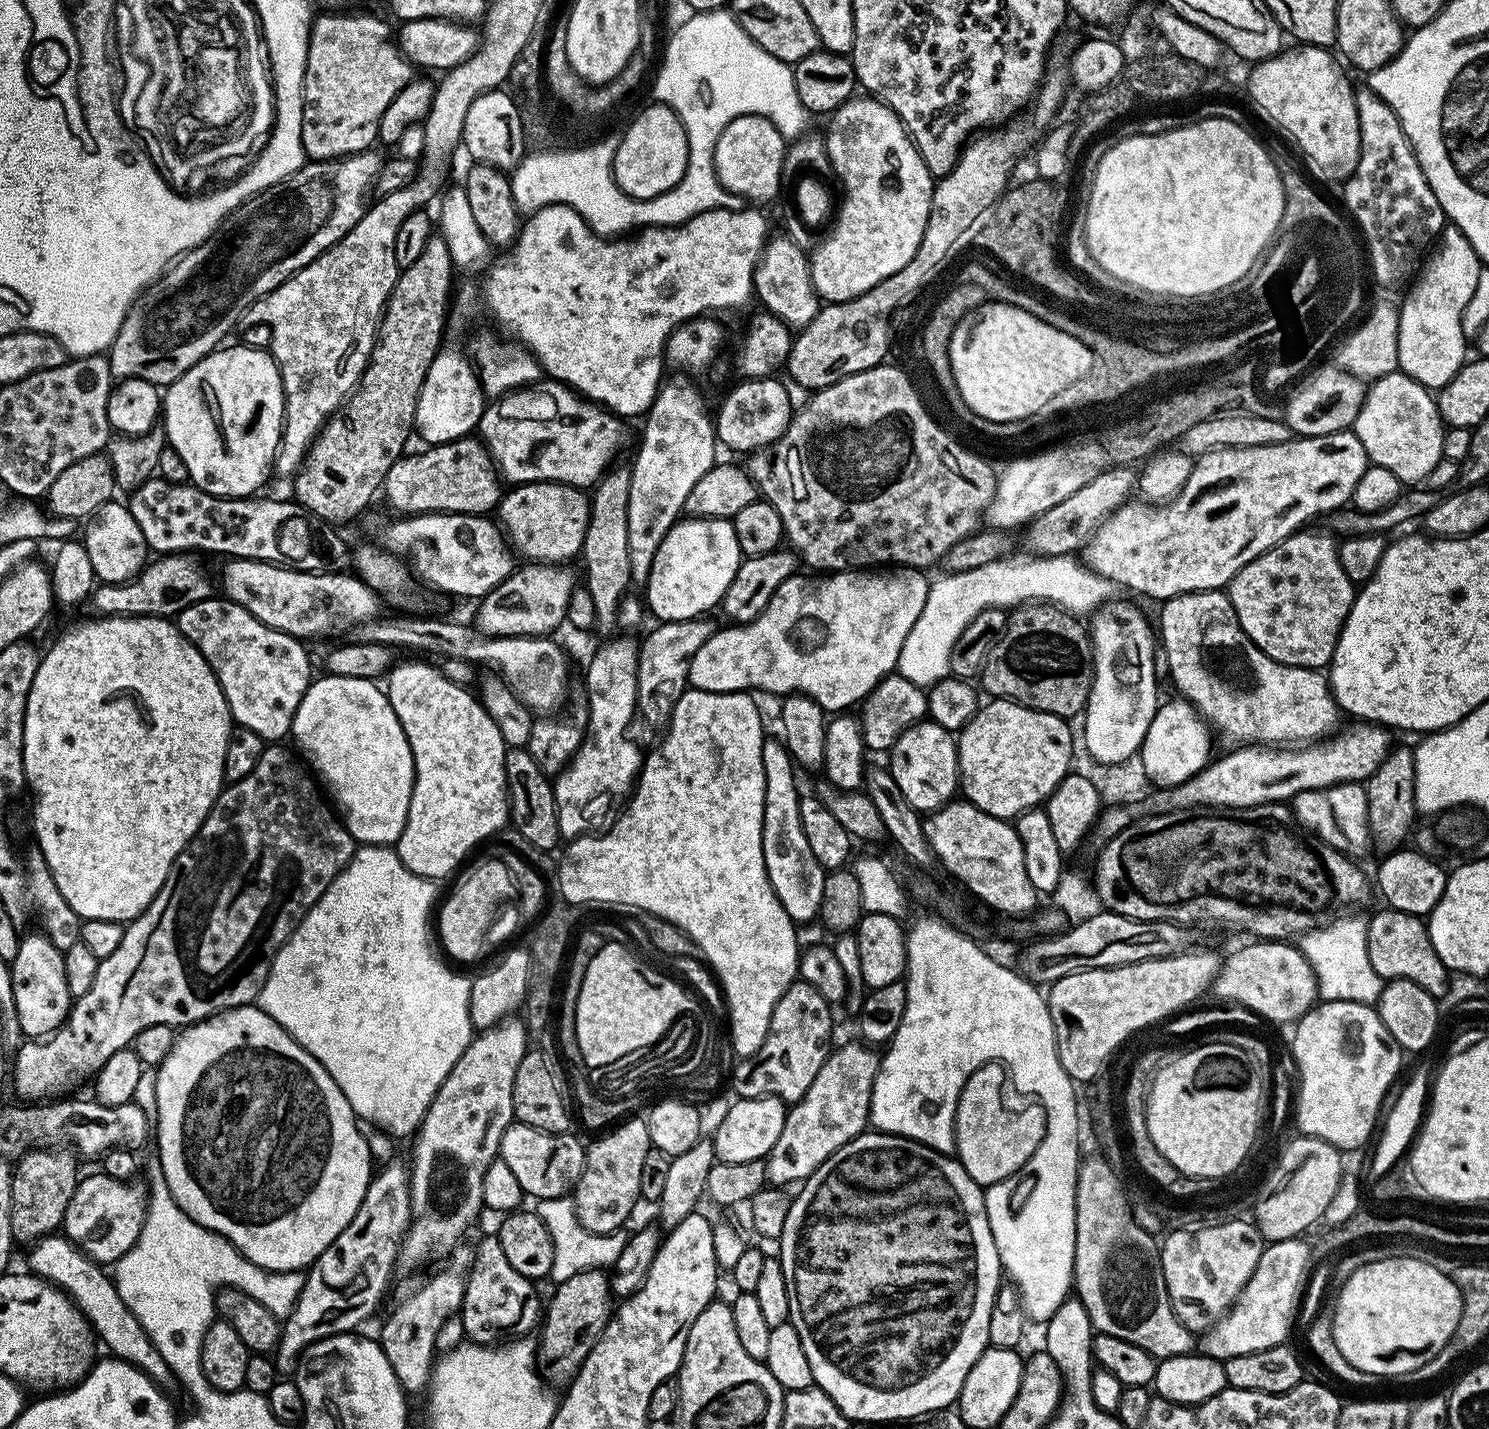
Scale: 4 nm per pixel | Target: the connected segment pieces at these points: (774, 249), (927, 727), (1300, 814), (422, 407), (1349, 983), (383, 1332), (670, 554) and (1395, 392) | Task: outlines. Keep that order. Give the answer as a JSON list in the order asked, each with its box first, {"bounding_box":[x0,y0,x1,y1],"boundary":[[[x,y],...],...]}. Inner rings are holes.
[{"bounding_box":[752,234,822,330],"boundary":[[[785,234],[769,235],[760,252],[756,273],[752,279],[755,299],[761,300],[763,307],[788,325],[789,329],[799,330],[808,325],[819,314],[822,301],[812,285],[812,275],[808,261],[809,253],[800,249]]]},{"bounding_box":[887,722,960,814],"boundary":[[[921,722],[910,726],[898,742],[887,753],[887,771],[891,772],[894,782],[898,782],[898,790],[902,790],[902,798],[910,802],[914,811],[921,814],[936,812],[944,804],[953,803],[960,787],[960,767],[958,766],[958,750],[956,736],[942,726],[931,722]]]},{"bounding_box":[1290,784,1373,858],"boundary":[[[1335,784],[1329,788],[1306,790],[1292,797],[1290,807],[1300,822],[1300,827],[1315,834],[1319,840],[1353,858],[1361,858],[1373,847],[1368,825],[1368,803],[1364,793],[1365,785]]]},{"bounding_box":[416,350,486,445],"boundary":[[[442,350],[434,362],[430,362],[430,370],[426,370],[416,407],[416,428],[425,445],[463,440],[477,431],[486,407],[486,397],[473,361],[465,353],[464,356],[460,352]]]},{"bounding_box":[1298,914,1382,1005],"boundary":[[[1352,914],[1341,915],[1322,928],[1305,932],[1299,937],[1298,947],[1314,970],[1316,991],[1321,1001],[1353,1000],[1359,1004],[1375,1005],[1380,999],[1382,981],[1374,966],[1370,966],[1370,954],[1366,950],[1368,920],[1348,915]]]},{"bounding_box":[378,1246,472,1393],"boundary":[[[457,1246],[452,1249],[444,1268],[440,1268],[421,1288],[416,1288],[388,1317],[380,1328],[378,1343],[386,1354],[394,1374],[405,1393],[423,1393],[434,1375],[434,1357],[437,1355],[438,1330],[459,1313],[464,1297],[464,1281],[468,1279],[468,1268],[472,1265],[471,1247]]]},{"bounding_box":[646,518,740,621],"boundary":[[[681,518],[675,526],[662,538],[662,546],[658,546],[658,554],[654,554],[654,566],[648,575],[646,585],[646,608],[657,617],[657,621],[694,620],[708,614],[712,607],[723,601],[730,582],[734,582],[734,574],[740,568],[740,547],[734,534],[731,519],[705,520],[703,518]]]},{"bounding_box":[1351,370,1446,486],"boundary":[[[1399,370],[1373,379],[1367,385],[1365,400],[1351,431],[1362,442],[1369,461],[1390,470],[1404,486],[1427,481],[1430,470],[1444,459],[1442,442],[1446,425],[1440,417],[1436,396]]]}]

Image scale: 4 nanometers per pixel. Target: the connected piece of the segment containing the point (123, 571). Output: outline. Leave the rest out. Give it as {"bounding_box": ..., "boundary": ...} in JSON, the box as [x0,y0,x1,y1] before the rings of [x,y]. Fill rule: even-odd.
{"bounding_box":[82,500,150,584],"boundary":[[[111,500],[97,509],[85,523],[86,530],[82,532],[82,543],[89,555],[93,577],[105,584],[123,584],[139,575],[139,572],[147,563],[150,549],[130,514],[125,503]]]}

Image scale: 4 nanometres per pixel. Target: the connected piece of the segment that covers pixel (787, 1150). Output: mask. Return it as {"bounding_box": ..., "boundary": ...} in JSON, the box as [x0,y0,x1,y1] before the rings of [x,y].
{"bounding_box":[766,1043,880,1185],"boundary":[[[855,1043],[833,1047],[824,1057],[822,1070],[818,1070],[814,1082],[810,1082],[810,1090],[787,1109],[782,1134],[778,1134],[778,1142],[774,1142],[766,1157],[769,1185],[799,1185],[812,1176],[830,1154],[869,1127],[870,1094],[880,1069],[880,1056],[875,1047]]]}

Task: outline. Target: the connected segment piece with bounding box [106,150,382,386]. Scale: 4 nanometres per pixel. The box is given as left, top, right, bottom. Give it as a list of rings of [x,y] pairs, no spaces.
[[[376,150],[359,152],[353,156],[346,156],[339,160],[318,160],[315,162],[305,163],[304,167],[299,168],[296,172],[285,175],[284,180],[280,180],[277,184],[272,184],[269,188],[261,190],[257,196],[249,195],[241,202],[236,209],[227,217],[225,223],[221,224],[212,237],[205,244],[199,244],[197,248],[189,248],[183,256],[176,257],[167,268],[164,269],[164,275],[143,292],[137,296],[132,303],[132,309],[126,314],[126,318],[122,322],[122,326],[118,330],[118,334],[114,338],[112,347],[108,349],[106,355],[108,357],[108,365],[112,371],[113,377],[117,381],[129,380],[130,378],[142,378],[146,382],[157,386],[167,386],[174,383],[178,378],[182,378],[182,374],[186,374],[186,370],[190,370],[190,366],[197,364],[202,358],[206,358],[211,352],[215,352],[217,348],[225,343],[224,340],[228,336],[228,331],[239,322],[244,316],[244,311],[253,304],[259,305],[260,300],[266,294],[277,291],[282,286],[282,282],[286,282],[290,277],[305,268],[310,262],[317,260],[322,253],[330,246],[334,246],[342,239],[343,236],[350,231],[359,220],[365,219],[366,203],[364,199],[368,196],[368,191],[373,191],[376,183],[376,175],[379,174],[382,167],[382,157],[376,153]]]

